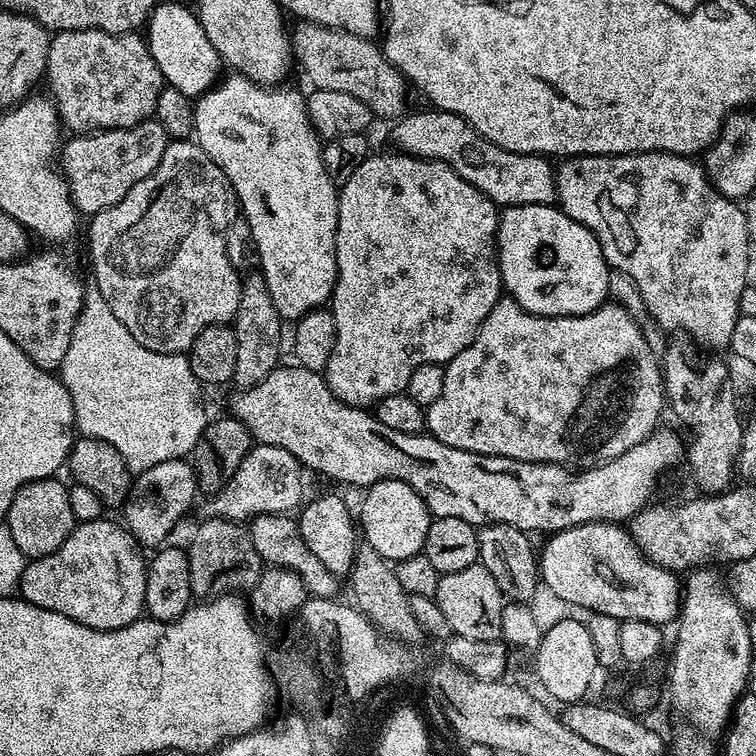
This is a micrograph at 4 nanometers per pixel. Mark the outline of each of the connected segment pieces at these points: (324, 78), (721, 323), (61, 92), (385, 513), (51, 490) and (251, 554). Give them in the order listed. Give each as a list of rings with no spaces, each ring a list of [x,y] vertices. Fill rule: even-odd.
[[[300,22],[297,25],[290,32],[292,54],[298,68],[308,75],[313,89],[342,90],[342,94],[354,94],[354,98],[366,102],[376,118],[405,115],[404,103],[408,100],[410,85],[404,75],[384,57],[381,45],[375,39],[321,24]]]
[[[633,152],[631,156],[573,156],[563,161],[564,165],[559,165],[556,168],[556,199],[559,207],[567,214],[570,218],[574,218],[574,222],[578,222],[582,226],[586,226],[596,236],[596,241],[600,244],[600,249],[604,255],[604,259],[608,262],[609,269],[617,268],[622,270],[622,274],[630,274],[630,278],[634,278],[634,282],[638,282],[638,290],[642,294],[642,298],[646,302],[646,306],[650,310],[650,314],[655,318],[657,324],[660,325],[661,329],[669,330],[668,328],[677,328],[677,333],[687,334],[697,345],[704,346],[706,344],[707,349],[721,350],[727,349],[728,343],[730,342],[730,334],[734,331],[734,322],[739,316],[741,316],[738,310],[738,298],[742,298],[742,290],[750,283],[750,276],[748,276],[748,247],[750,247],[750,241],[748,239],[748,227],[746,226],[746,214],[744,213],[743,207],[737,201],[728,200],[727,197],[723,196],[714,185],[708,180],[708,176],[704,173],[703,163],[697,162],[692,156],[676,156],[672,152]]]
[[[66,30],[52,36],[46,84],[52,87],[51,95],[60,110],[60,119],[68,124],[76,134],[98,132],[105,128],[129,128],[143,120],[155,117],[158,94],[166,87],[162,70],[151,56],[148,41],[136,32],[125,32],[116,36],[113,32],[86,30]]]
[[[383,480],[371,484],[363,496],[360,512],[358,508],[358,528],[362,533],[363,543],[374,546],[374,550],[378,550],[378,554],[382,554],[382,558],[389,562],[423,553],[426,530],[430,530],[433,517],[414,486],[406,486],[406,482],[397,480]]]
[[[49,478],[47,480],[35,480],[22,490],[14,498],[6,517],[6,523],[10,535],[14,538],[18,550],[26,558],[45,556],[51,552],[57,552],[70,538],[70,534],[77,526],[78,521],[74,518],[74,510],[70,510],[69,485],[63,484],[60,478]]]
[[[221,516],[204,518],[196,528],[192,541],[186,544],[188,561],[190,562],[190,586],[196,598],[211,598],[229,594],[244,594],[256,585],[262,571],[262,561],[258,550],[254,550],[254,542],[250,538],[247,527],[235,520],[223,520]]]

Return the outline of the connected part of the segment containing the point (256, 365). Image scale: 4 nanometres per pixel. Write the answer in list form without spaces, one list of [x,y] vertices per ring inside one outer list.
[[[255,274],[243,281],[240,286],[240,301],[236,311],[234,327],[238,338],[238,359],[234,362],[232,380],[237,389],[243,390],[262,382],[281,363],[280,360],[280,324],[282,318],[270,298],[263,275]]]

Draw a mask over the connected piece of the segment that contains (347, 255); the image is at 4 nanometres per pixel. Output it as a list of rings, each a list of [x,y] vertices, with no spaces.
[[[391,150],[370,154],[357,172],[350,177],[350,182],[339,185],[338,226],[336,227],[336,285],[332,291],[330,310],[338,325],[338,334],[334,338],[334,354],[330,354],[330,362],[324,367],[323,377],[330,390],[347,404],[355,408],[367,409],[374,406],[382,398],[392,396],[395,392],[404,392],[410,382],[410,374],[423,364],[445,365],[454,359],[478,334],[486,314],[494,310],[500,301],[502,285],[500,283],[500,261],[496,247],[496,227],[500,225],[498,205],[486,194],[482,194],[466,178],[462,178],[441,160],[421,160],[418,156],[409,156],[407,152]]]

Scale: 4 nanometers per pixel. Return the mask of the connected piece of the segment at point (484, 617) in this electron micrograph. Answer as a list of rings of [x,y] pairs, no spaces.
[[[474,563],[466,566],[466,570],[454,570],[441,575],[435,595],[442,615],[450,622],[453,633],[462,638],[478,638],[479,640],[499,640],[502,630],[502,610],[506,598],[502,590],[498,590],[498,582],[486,570],[486,566]]]

